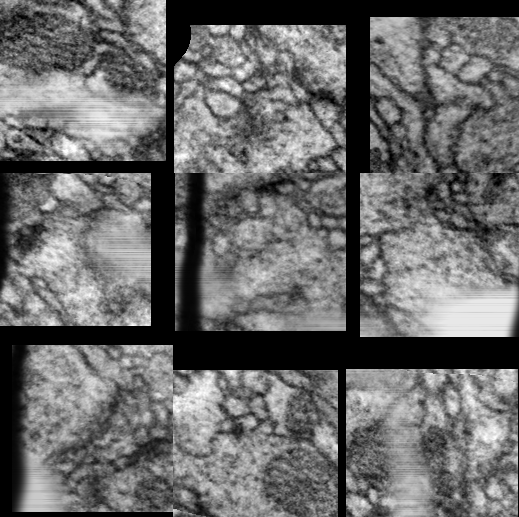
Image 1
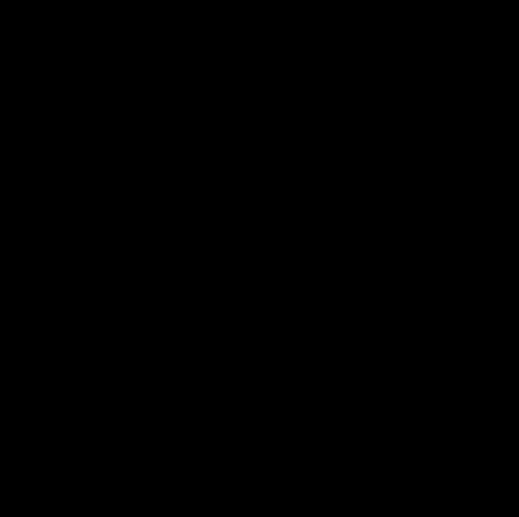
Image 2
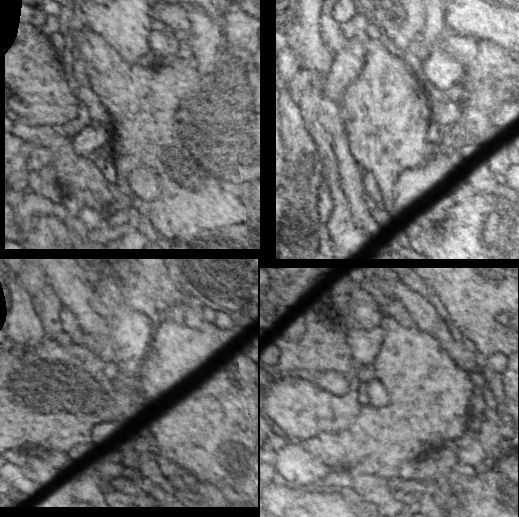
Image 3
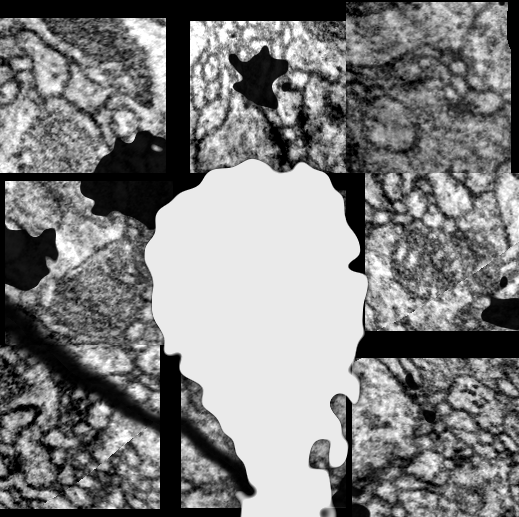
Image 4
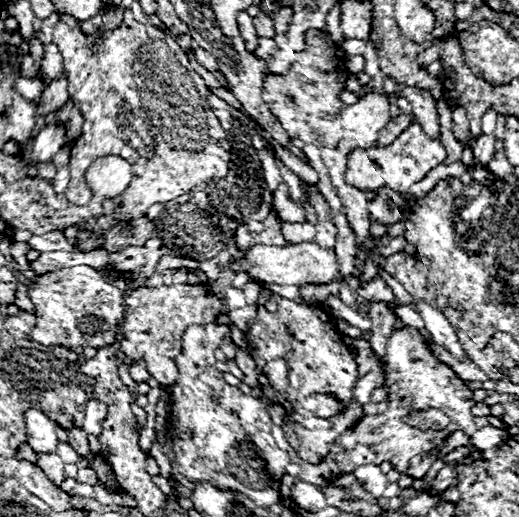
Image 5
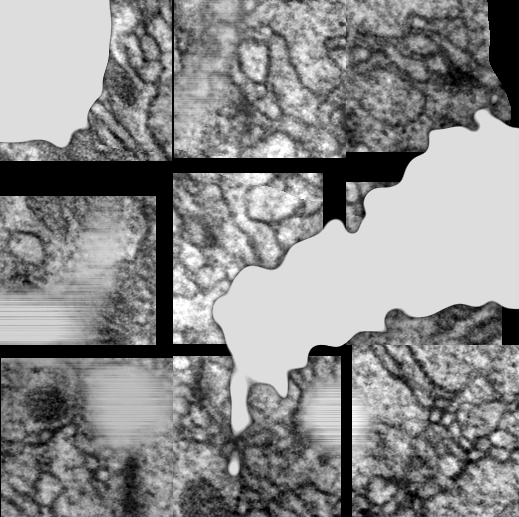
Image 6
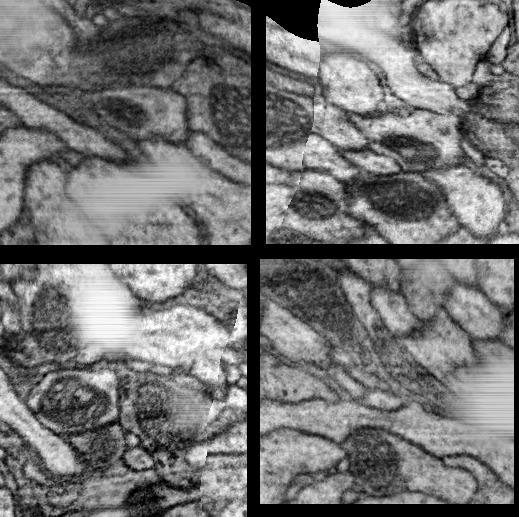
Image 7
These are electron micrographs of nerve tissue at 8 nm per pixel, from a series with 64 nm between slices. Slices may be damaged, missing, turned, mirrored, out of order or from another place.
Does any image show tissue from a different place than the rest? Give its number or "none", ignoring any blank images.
7

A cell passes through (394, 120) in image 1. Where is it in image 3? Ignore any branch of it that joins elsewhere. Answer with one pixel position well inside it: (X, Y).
(290, 67)

